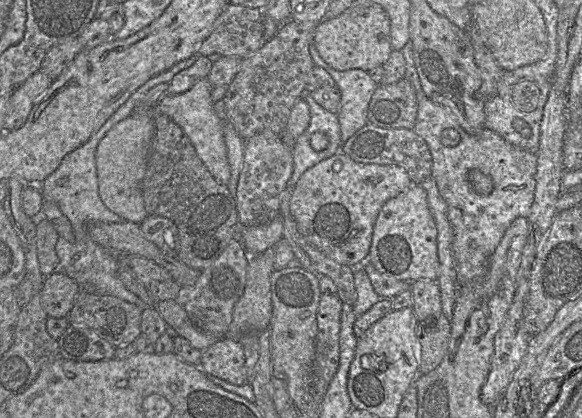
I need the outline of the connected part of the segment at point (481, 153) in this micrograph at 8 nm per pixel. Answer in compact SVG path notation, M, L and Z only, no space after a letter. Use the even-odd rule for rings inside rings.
M410 39L401 52L405 59L404 78L414 88L418 104L413 131L428 145L432 156L431 177L447 205L447 216L454 233L452 256L457 282L459 286L473 283L485 275L489 260L510 224L519 217L528 218L535 196L537 155L508 143L489 129L482 129L475 135L467 133L449 109L425 95L414 65ZM445 129L454 129L459 134L460 141L456 146L442 144L441 134ZM471 169L480 169L492 178L494 189L489 195L482 196L473 191L467 181Z

